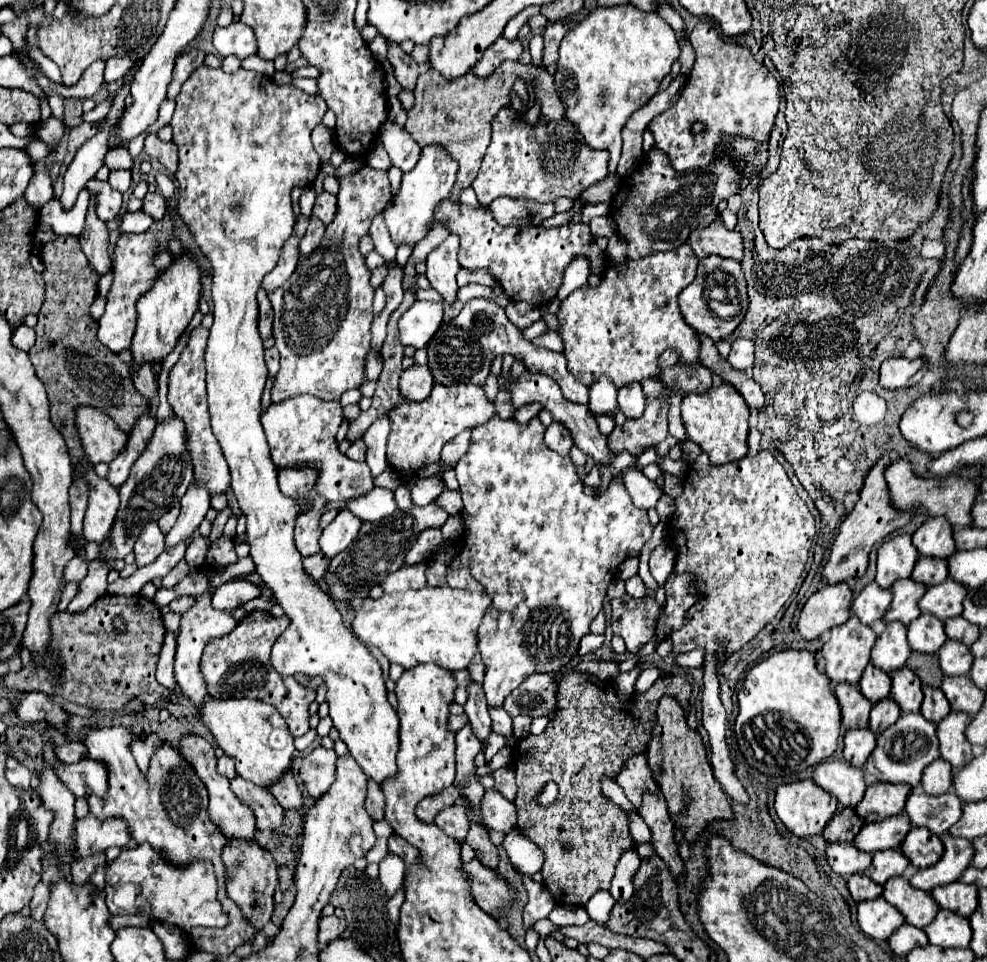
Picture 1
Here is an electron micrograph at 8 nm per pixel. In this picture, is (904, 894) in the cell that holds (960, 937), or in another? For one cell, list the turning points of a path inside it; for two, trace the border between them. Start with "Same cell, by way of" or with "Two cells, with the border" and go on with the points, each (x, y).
Two cells, with the border (924, 929), (926, 928), (926, 926), (928, 926), (928, 924), (931, 924), (934, 921), (934, 918), (938, 915), (938, 912), (941, 909)

